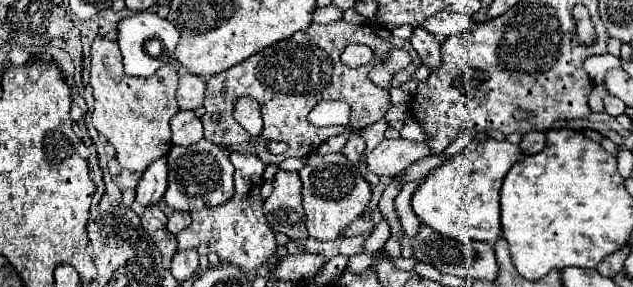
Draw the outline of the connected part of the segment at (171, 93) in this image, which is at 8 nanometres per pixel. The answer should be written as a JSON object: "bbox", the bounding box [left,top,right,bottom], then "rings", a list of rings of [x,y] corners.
{"bbox":[91,38,179,172],"rings":[[[95,38],[91,46],[91,88],[93,88],[93,114],[91,124],[99,134],[115,146],[115,158],[119,164],[131,172],[145,172],[147,166],[165,156],[171,148],[171,128],[169,120],[179,112],[175,90],[177,90],[177,70],[173,64],[161,66],[149,78],[127,76],[123,70],[123,56],[117,42],[105,38]]]}

